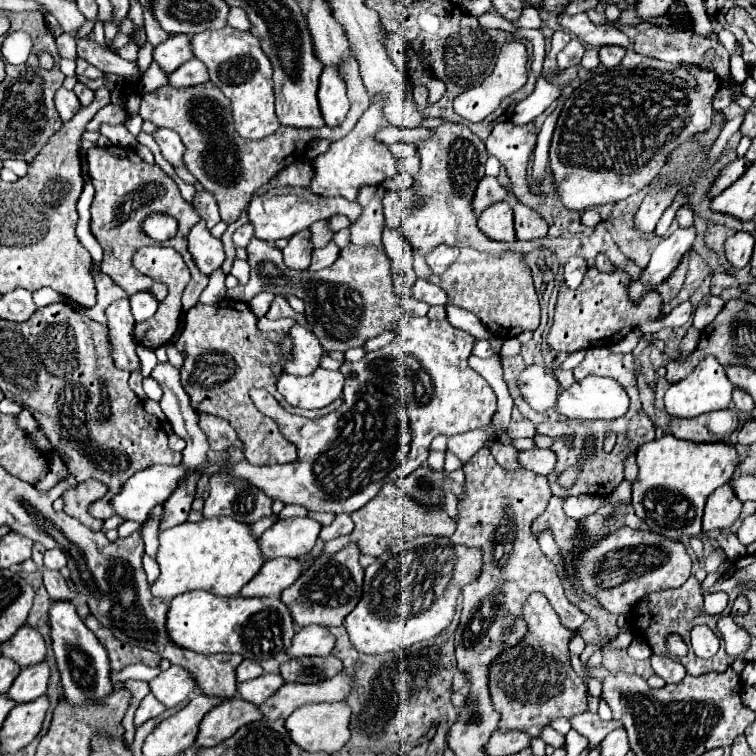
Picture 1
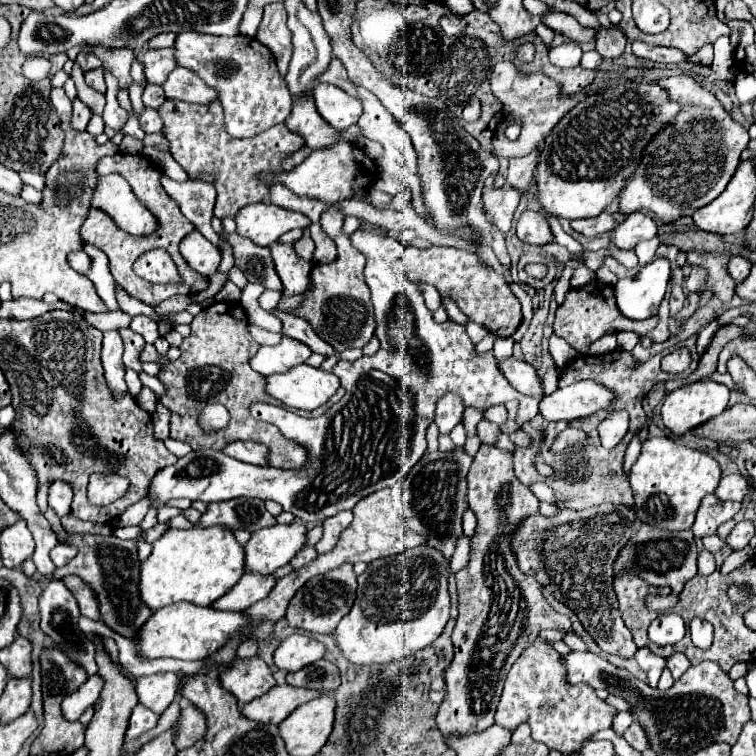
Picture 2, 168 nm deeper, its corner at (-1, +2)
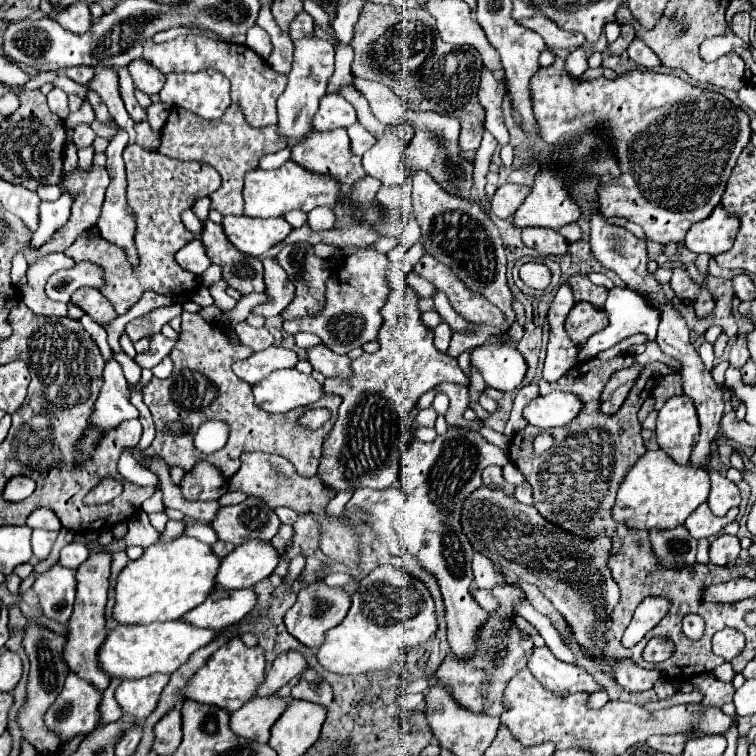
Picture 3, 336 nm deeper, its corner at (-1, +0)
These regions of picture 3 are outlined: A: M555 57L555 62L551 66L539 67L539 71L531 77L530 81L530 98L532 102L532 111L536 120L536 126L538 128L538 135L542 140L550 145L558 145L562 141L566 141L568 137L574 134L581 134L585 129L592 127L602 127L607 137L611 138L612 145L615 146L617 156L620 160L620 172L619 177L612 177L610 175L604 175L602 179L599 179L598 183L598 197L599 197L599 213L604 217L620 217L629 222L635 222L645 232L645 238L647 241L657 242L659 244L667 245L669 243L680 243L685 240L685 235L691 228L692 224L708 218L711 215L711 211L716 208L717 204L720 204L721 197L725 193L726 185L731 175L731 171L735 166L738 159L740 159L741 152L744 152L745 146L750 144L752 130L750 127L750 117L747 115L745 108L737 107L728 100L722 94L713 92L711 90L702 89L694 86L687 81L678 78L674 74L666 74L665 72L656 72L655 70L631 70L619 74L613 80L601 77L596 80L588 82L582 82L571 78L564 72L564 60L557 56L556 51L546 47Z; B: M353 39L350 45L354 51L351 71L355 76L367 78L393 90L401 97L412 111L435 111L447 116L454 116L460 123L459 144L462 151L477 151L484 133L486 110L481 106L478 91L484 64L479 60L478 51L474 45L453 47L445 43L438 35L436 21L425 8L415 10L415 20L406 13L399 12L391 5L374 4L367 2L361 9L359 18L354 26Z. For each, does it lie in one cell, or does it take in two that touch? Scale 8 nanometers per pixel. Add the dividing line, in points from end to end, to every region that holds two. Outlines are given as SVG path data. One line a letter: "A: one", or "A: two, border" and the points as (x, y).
A: one
B: one

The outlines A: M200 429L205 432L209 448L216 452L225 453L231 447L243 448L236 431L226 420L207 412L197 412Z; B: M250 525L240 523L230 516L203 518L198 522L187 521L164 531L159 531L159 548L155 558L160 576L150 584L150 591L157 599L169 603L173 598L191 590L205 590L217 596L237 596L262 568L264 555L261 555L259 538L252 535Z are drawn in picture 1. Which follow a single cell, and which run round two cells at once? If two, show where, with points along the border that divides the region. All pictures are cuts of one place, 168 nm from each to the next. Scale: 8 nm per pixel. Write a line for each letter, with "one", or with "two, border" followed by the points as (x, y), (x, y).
A: one
B: one

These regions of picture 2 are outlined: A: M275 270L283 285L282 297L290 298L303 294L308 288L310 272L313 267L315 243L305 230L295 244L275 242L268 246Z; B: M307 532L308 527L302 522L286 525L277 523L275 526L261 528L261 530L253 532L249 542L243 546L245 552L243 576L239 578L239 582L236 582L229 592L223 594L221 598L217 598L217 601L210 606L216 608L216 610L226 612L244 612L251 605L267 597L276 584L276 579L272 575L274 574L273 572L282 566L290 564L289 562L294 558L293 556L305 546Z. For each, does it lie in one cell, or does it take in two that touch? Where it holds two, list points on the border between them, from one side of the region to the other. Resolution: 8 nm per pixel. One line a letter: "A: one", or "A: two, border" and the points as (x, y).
A: two, border (293, 245), (294, 252), (299, 257), (312, 263)
B: two, border (244, 573), (252, 572), (271, 575)

